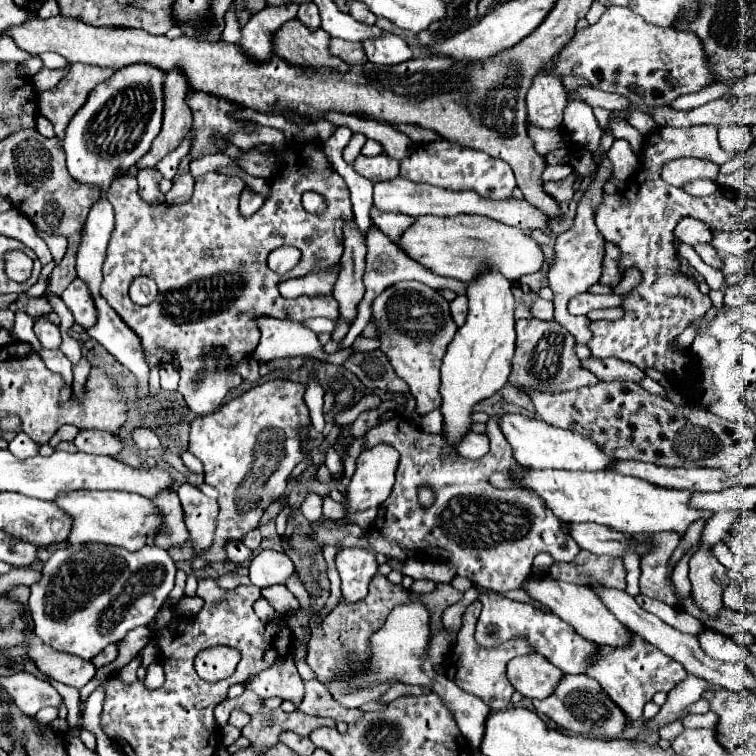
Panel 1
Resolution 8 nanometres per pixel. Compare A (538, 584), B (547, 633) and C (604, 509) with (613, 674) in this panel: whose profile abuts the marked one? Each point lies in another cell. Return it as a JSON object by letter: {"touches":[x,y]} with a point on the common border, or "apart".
{"A":{"touches":[618,647]},"B":{"touches":[597,660]},"C":"apart"}

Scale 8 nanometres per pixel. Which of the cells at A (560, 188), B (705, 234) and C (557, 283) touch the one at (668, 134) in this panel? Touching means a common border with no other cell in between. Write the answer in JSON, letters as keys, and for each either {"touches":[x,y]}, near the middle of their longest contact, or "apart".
{"A":"apart","B":{"touches":[694,218]},"C":{"touches":[594,219]}}

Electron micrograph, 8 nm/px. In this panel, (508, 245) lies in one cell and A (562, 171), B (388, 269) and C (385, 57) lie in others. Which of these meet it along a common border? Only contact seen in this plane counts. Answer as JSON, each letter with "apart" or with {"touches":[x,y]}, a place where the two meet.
{"A":"apart","B":{"touches":[428,268]},"C":"apart"}

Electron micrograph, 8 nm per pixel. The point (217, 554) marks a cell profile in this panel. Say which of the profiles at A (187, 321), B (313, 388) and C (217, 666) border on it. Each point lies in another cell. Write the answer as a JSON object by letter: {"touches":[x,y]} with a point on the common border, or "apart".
{"A":{"touches":[210,412]},"B":{"touches":[307,406]},"C":"apart"}

